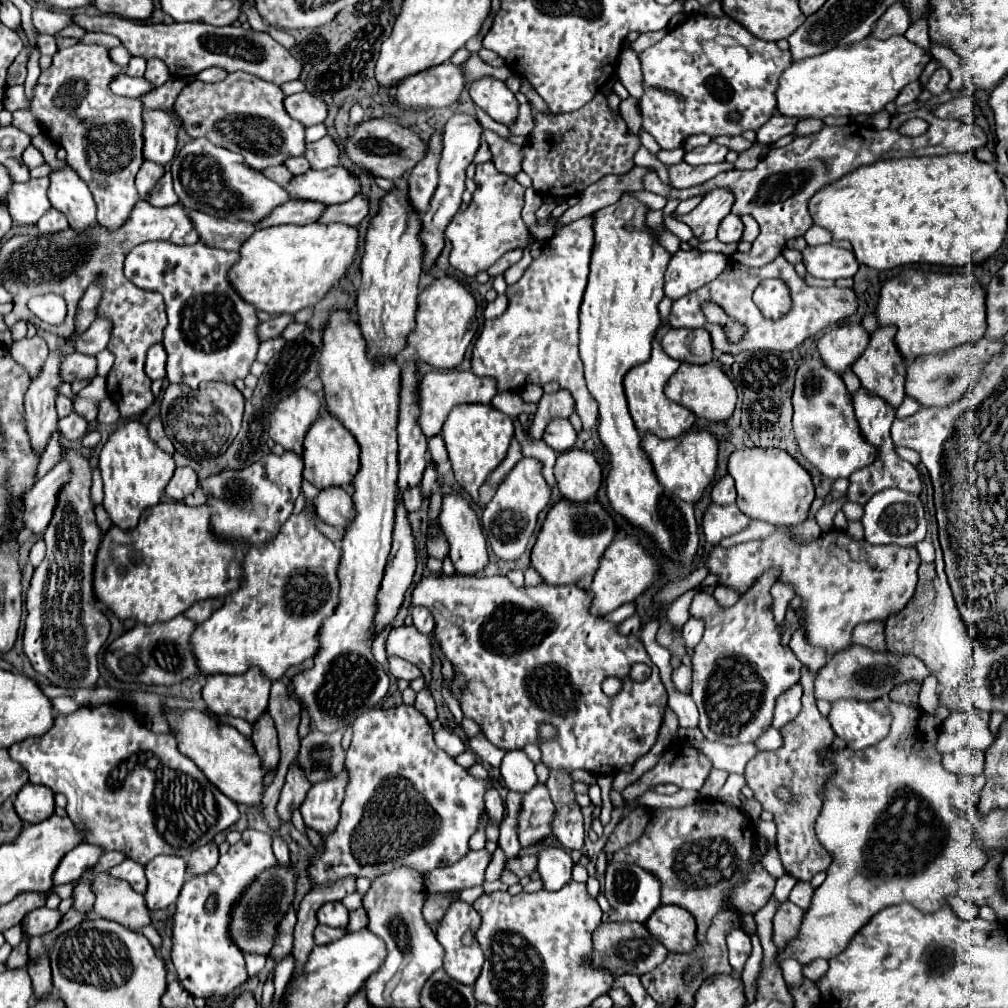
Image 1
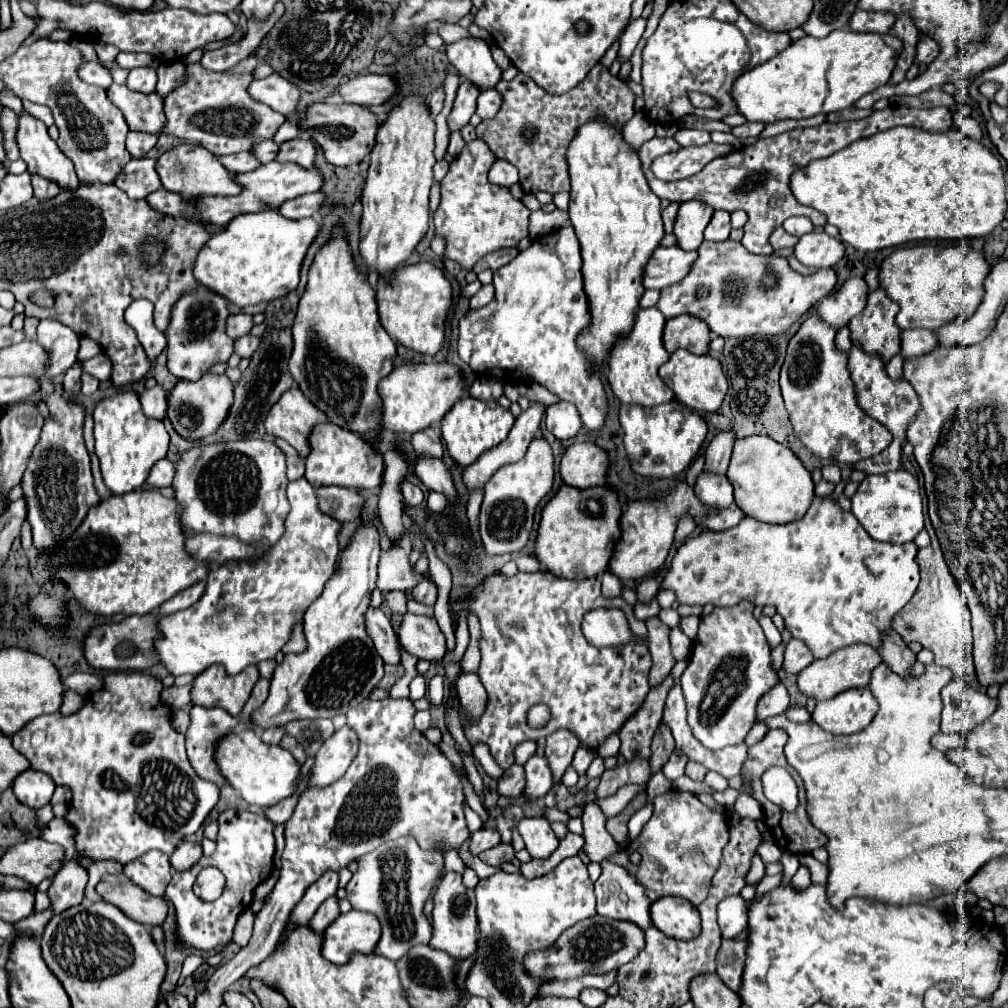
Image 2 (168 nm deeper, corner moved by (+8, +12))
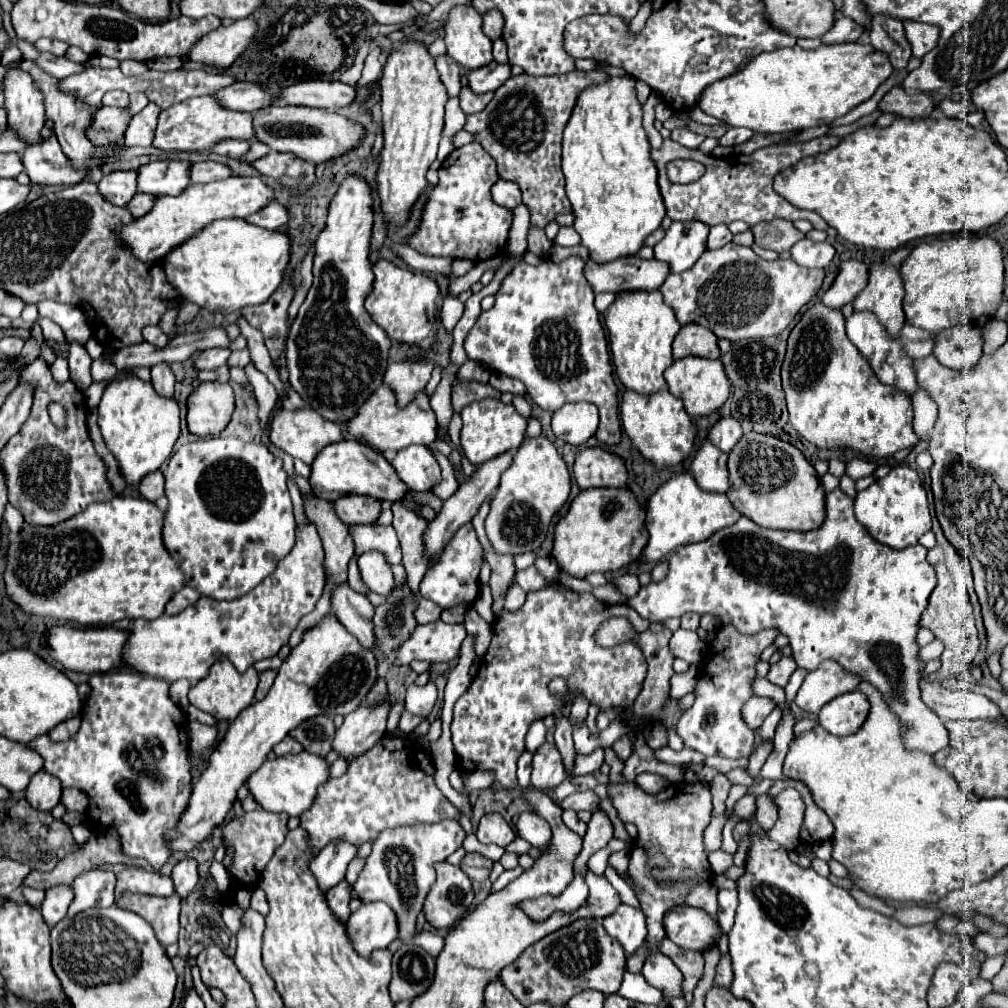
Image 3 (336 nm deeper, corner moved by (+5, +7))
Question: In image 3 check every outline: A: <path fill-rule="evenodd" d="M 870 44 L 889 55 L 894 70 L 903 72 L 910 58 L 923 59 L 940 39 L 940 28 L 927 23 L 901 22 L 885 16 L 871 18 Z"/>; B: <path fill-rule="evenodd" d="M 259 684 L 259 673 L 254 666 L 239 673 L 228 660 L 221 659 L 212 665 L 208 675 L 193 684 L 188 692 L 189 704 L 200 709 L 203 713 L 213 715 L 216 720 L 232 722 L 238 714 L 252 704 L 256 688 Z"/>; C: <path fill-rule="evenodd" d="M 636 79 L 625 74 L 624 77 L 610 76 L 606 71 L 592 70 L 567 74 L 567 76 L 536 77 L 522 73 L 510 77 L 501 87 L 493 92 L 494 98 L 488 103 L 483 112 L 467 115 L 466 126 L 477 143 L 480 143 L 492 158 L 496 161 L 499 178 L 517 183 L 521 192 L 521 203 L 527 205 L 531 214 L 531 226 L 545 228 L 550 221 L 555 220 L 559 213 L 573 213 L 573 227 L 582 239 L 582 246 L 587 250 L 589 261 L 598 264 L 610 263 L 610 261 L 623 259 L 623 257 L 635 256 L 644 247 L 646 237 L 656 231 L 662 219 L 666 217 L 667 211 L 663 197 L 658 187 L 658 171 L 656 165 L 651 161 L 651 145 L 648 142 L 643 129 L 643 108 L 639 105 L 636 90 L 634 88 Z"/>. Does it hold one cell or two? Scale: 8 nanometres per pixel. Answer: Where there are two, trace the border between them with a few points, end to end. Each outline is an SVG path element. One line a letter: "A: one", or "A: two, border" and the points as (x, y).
A: two, border (903, 22), (905, 37), (913, 55)
B: one
C: two, border (610, 77), (588, 86), (577, 97), (563, 128), (560, 166), (571, 211)

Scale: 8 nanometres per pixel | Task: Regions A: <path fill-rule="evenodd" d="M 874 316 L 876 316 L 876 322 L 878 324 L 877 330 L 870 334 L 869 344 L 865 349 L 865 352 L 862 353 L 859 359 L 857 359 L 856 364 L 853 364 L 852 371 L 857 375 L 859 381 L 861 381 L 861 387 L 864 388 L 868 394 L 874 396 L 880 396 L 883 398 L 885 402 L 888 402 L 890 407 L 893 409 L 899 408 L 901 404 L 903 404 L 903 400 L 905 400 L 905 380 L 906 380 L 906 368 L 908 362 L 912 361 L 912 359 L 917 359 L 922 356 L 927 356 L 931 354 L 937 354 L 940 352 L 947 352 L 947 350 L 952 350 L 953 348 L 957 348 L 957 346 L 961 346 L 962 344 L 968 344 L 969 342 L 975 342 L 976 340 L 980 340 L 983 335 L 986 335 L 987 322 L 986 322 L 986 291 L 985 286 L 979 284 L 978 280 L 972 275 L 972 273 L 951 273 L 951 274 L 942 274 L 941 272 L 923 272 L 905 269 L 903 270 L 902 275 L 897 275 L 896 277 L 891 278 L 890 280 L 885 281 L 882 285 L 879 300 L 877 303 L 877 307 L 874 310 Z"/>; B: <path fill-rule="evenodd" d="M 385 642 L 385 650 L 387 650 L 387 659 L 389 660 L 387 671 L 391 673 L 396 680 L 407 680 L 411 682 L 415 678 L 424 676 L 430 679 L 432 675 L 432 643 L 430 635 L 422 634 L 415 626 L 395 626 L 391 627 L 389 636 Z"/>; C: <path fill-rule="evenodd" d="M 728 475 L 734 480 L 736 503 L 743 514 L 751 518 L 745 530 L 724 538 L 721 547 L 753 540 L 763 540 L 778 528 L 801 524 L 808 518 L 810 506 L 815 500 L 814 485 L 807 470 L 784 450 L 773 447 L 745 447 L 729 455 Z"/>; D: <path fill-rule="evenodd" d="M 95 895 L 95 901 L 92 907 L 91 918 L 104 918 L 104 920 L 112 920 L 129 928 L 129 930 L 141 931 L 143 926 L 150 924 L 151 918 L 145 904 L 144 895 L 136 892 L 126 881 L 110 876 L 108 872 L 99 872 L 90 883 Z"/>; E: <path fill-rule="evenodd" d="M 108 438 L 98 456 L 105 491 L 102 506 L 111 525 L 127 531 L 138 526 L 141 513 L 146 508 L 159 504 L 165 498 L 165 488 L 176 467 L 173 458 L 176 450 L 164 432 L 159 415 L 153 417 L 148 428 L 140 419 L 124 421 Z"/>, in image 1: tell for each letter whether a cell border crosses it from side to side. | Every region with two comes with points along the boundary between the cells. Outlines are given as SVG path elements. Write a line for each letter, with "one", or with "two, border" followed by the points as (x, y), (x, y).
A: two, border (878, 327), (892, 326), (895, 329), (893, 338), (895, 347), (907, 362)
B: two, border (387, 658), (395, 656), (412, 662), (424, 675)
C: two, border (752, 519), (768, 521), (779, 527)
D: one
E: two, border (148, 428), (148, 437), (157, 446), (172, 455)

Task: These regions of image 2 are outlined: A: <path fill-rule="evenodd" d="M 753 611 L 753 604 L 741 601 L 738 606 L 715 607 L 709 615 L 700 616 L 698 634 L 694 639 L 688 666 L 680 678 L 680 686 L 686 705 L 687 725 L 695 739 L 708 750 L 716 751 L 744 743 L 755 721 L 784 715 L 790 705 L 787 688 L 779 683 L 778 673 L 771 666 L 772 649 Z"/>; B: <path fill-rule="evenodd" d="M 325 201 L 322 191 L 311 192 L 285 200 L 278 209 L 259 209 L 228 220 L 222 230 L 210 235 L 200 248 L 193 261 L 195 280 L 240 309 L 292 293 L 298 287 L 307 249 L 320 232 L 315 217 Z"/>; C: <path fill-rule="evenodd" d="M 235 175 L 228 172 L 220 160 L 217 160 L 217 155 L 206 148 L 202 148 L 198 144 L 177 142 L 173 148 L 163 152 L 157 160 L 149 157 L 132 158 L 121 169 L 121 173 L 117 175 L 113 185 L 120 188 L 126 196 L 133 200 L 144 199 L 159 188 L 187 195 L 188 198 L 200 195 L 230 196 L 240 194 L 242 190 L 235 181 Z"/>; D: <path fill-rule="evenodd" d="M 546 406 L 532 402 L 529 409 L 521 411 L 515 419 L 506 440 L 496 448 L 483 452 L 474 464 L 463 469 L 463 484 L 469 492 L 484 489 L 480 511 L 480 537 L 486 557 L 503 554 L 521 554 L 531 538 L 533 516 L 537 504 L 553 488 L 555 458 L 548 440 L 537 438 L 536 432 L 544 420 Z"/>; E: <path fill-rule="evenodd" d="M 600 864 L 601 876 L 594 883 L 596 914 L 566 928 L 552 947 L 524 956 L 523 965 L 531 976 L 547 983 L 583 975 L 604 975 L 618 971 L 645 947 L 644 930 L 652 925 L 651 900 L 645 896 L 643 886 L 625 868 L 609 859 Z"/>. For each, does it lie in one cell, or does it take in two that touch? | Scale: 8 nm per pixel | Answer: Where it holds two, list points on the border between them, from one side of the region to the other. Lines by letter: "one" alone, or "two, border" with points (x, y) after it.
A: two, border (778, 683), (771, 687), (756, 702), (756, 720)
B: two, border (275, 211), (289, 219), (300, 219), (309, 216), (314, 218)
C: two, border (156, 160), (155, 171), (162, 187)
D: two, border (535, 436), (528, 444), (524, 454), (516, 461), (503, 465), (483, 485), (484, 488)
E: two, border (596, 913), (606, 918), (635, 923), (643, 931)

